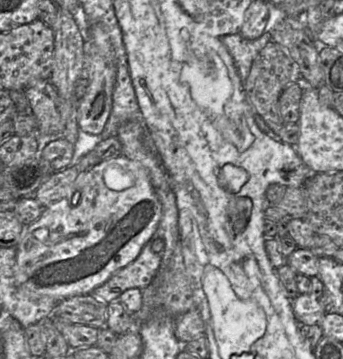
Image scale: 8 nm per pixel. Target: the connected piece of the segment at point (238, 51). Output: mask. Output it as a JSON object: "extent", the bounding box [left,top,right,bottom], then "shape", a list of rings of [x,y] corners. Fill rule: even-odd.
{"extent":[220,27,272,83],"shape":[[[266,27],[265,32],[254,40],[245,39],[239,33],[220,37],[233,58],[242,83],[246,81],[258,53],[270,42],[272,38],[271,32],[272,29],[267,29]]]}

